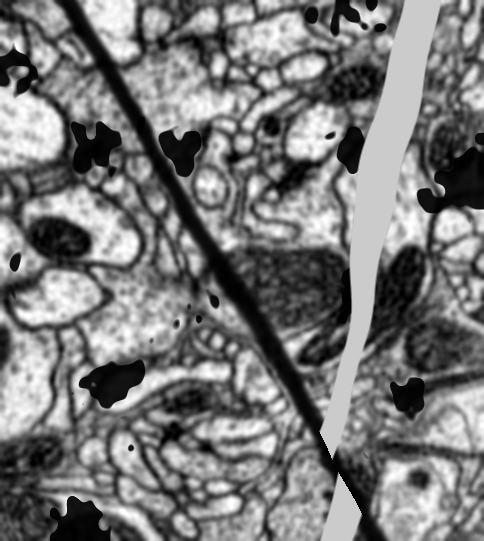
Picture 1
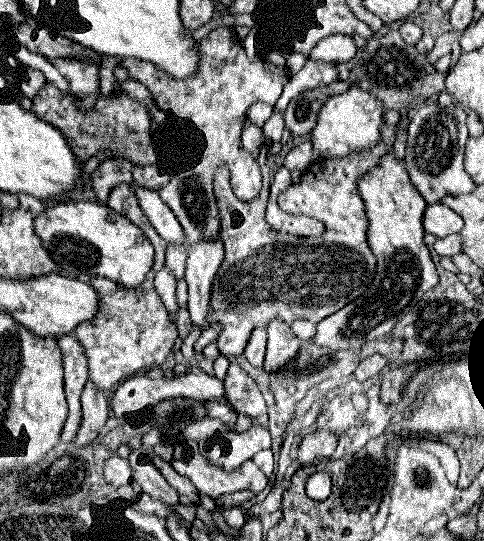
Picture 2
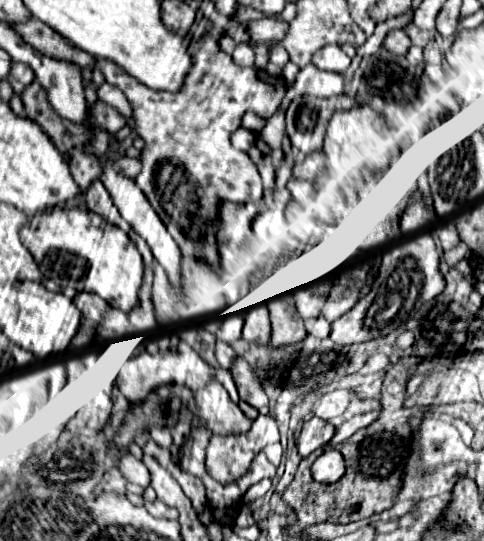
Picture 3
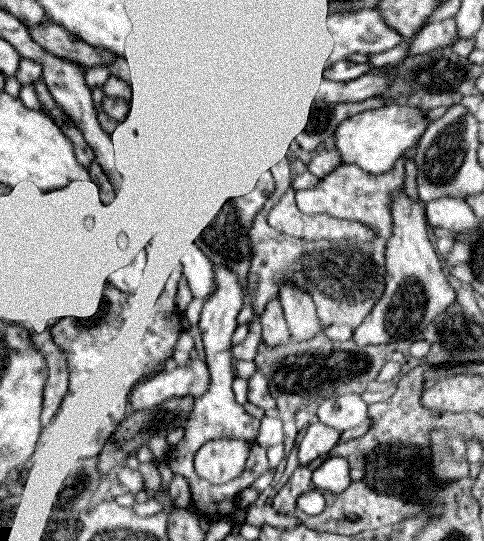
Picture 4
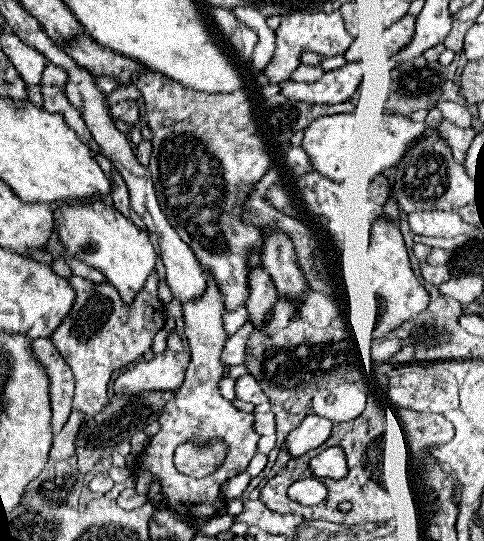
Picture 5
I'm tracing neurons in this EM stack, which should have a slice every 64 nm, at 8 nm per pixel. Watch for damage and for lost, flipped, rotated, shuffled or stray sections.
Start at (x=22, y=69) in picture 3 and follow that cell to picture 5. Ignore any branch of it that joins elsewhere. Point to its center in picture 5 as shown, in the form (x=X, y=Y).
(x=54, y=75)

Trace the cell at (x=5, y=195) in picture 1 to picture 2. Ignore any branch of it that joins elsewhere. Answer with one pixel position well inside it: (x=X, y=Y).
(x=10, y=202)

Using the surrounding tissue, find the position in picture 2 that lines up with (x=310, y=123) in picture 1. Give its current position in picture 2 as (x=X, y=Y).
(x=336, y=110)

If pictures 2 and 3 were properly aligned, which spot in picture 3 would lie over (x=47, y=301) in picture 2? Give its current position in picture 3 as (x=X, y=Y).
(x=37, y=316)

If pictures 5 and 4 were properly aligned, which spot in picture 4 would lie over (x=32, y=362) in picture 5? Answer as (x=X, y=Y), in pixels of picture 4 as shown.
(x=24, y=355)

